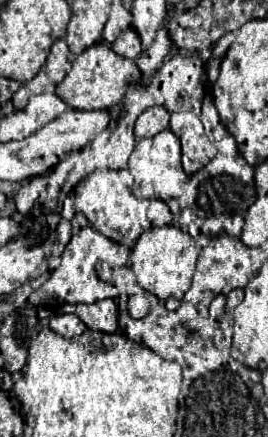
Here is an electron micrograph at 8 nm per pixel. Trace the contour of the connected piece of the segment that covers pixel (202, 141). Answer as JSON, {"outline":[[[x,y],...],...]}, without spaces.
{"outline":[[[177,111],[169,119],[169,129],[179,137],[181,149],[183,149],[183,169],[187,175],[199,173],[213,157],[215,147],[209,143],[209,139],[203,133],[203,125],[197,115],[191,111]]]}

